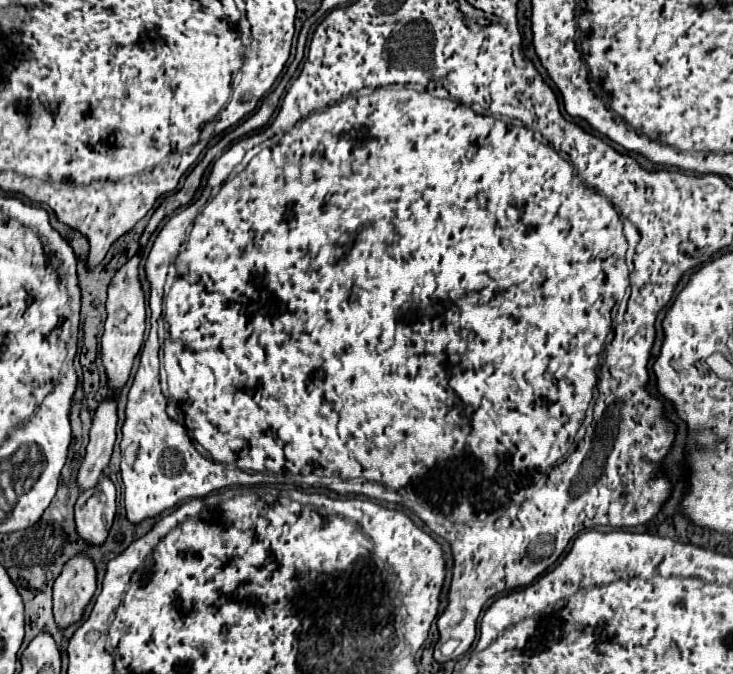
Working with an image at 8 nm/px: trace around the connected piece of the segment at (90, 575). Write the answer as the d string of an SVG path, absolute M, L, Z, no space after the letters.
M84 557L70 559L52 589L52 611L58 629L68 629L78 623L96 591L96 567Z

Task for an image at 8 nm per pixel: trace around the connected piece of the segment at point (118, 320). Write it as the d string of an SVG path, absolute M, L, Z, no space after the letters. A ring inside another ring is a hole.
M140 253L134 255L126 265L122 265L110 287L108 287L108 301L106 311L108 317L104 321L104 333L100 337L100 363L108 377L108 389L114 393L124 387L124 383L130 377L130 369L134 363L134 357L138 355L142 343L144 343L144 319L146 319L146 305L144 305L144 291L140 285L139 264Z

